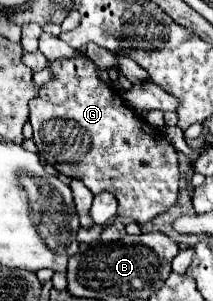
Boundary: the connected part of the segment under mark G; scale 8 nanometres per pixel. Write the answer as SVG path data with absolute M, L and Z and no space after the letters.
M77 54L71 60L49 62L55 78L43 86L41 98L29 102L33 142L39 148L39 154L55 166L57 172L81 180L93 194L109 190L119 200L119 216L133 218L137 224L145 224L155 216L167 212L175 206L179 196L179 168L177 168L177 150L165 138L161 130L151 128L143 118L139 118L129 106L121 102L121 96L103 84L97 76L97 66Z

